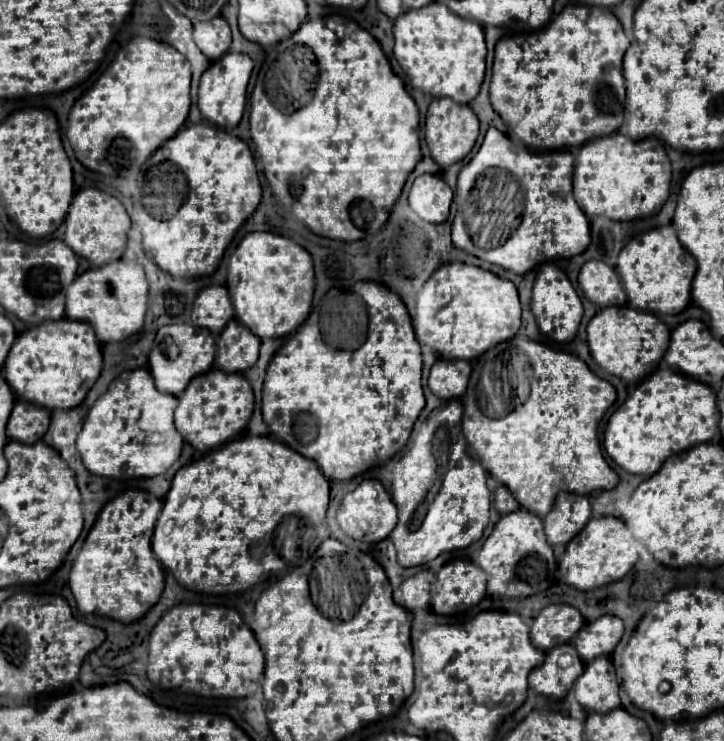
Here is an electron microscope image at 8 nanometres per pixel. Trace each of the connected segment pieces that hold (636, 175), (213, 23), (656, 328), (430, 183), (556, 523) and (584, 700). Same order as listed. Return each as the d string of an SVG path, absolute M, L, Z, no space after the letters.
M612 134L586 142L574 164L574 200L586 216L634 220L656 214L670 194L670 160L658 138L630 140Z
M220 16L208 22L198 22L194 26L194 42L202 50L202 54L208 56L210 60L222 58L222 54L226 54L232 44L228 22Z
M604 308L600 310L588 324L587 344L590 346L592 358L610 374L626 380L640 382L650 376L658 366L666 346L670 342L670 330L664 322L660 322L650 312L634 312L630 308Z
M422 174L414 180L408 202L422 220L442 224L450 214L452 196L450 186L440 176Z
M560 492L554 508L544 518L544 532L552 546L568 544L590 520L590 502L586 496Z
M602 656L590 662L584 674L574 682L576 700L592 712L606 714L620 706L618 682L610 658Z

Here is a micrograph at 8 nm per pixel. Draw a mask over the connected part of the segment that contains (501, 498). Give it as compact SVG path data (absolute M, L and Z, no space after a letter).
M500 486L494 494L494 508L500 512L500 514L508 514L508 512L514 512L518 510L518 502L516 498L510 494L510 490L506 490L506 486Z

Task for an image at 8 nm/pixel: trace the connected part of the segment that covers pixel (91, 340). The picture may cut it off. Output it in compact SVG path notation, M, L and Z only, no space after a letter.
M62 318L32 326L16 338L4 364L4 378L20 398L48 410L68 410L76 408L86 398L100 376L100 368L102 352L94 328L88 322Z

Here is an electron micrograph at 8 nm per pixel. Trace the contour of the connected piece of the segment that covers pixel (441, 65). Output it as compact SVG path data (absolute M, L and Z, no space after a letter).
M440 2L408 10L394 22L394 56L410 78L410 86L436 98L452 98L458 104L472 102L486 72L485 28L478 22L458 18Z

